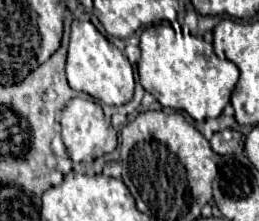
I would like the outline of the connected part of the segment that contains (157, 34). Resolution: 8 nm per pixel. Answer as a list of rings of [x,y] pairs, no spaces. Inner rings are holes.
[[[178,20],[171,24],[163,22],[147,26],[143,30],[137,72],[141,86],[153,94],[161,106],[185,110],[195,122],[217,118],[229,104],[231,92],[239,80],[239,70],[233,62],[219,60],[213,52],[212,43],[206,42],[202,37],[183,35]]]

